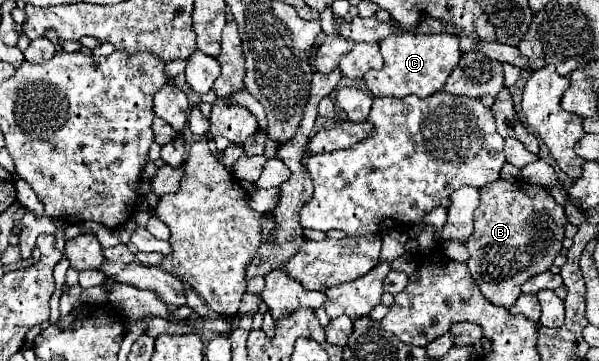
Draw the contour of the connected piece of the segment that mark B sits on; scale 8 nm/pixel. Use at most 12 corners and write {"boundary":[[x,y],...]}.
{"boundary":[[544,186],[480,188],[468,268],[510,308],[560,254],[566,214]]}

